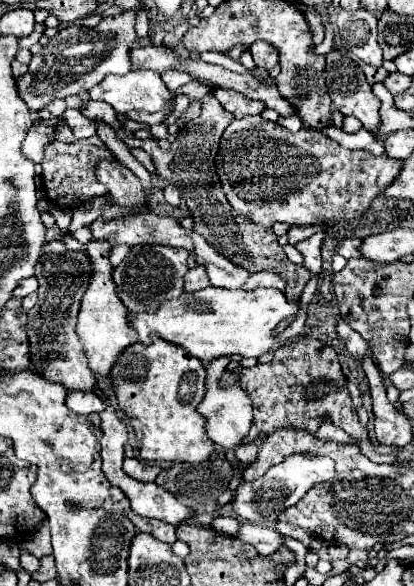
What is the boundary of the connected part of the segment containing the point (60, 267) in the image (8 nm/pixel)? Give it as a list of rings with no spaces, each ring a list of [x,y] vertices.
[[[49,241],[43,245],[39,263],[35,265],[35,277],[39,281],[39,301],[29,311],[27,337],[31,371],[53,383],[65,385],[69,391],[93,391],[97,379],[87,365],[81,345],[75,335],[77,313],[83,293],[87,291],[91,267],[83,251],[67,251],[61,241]]]

